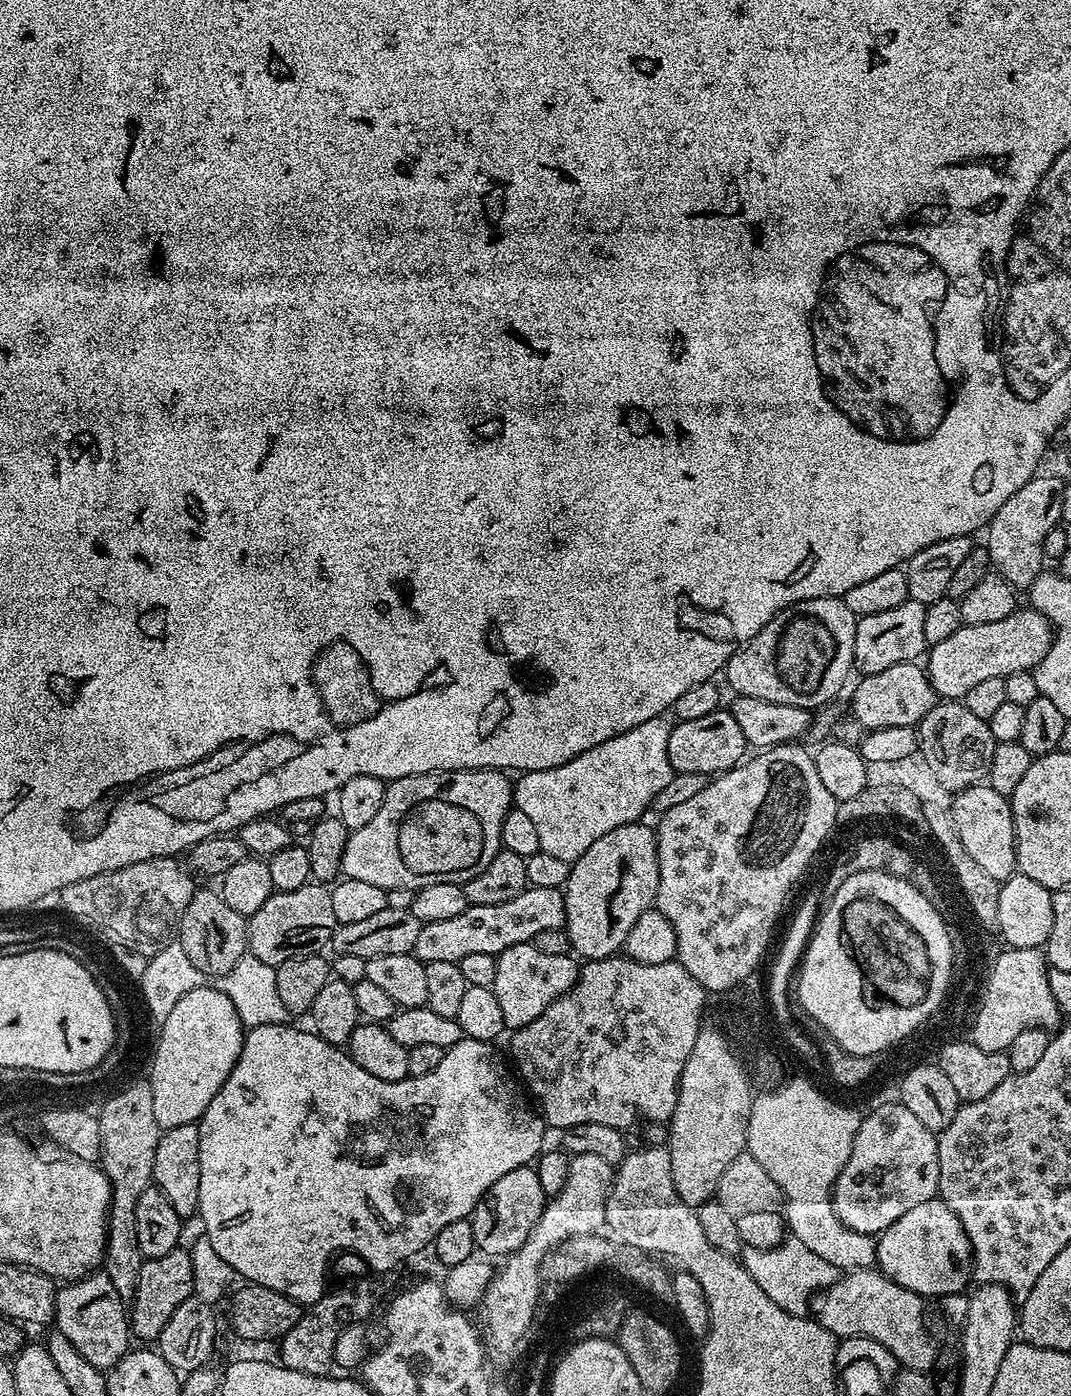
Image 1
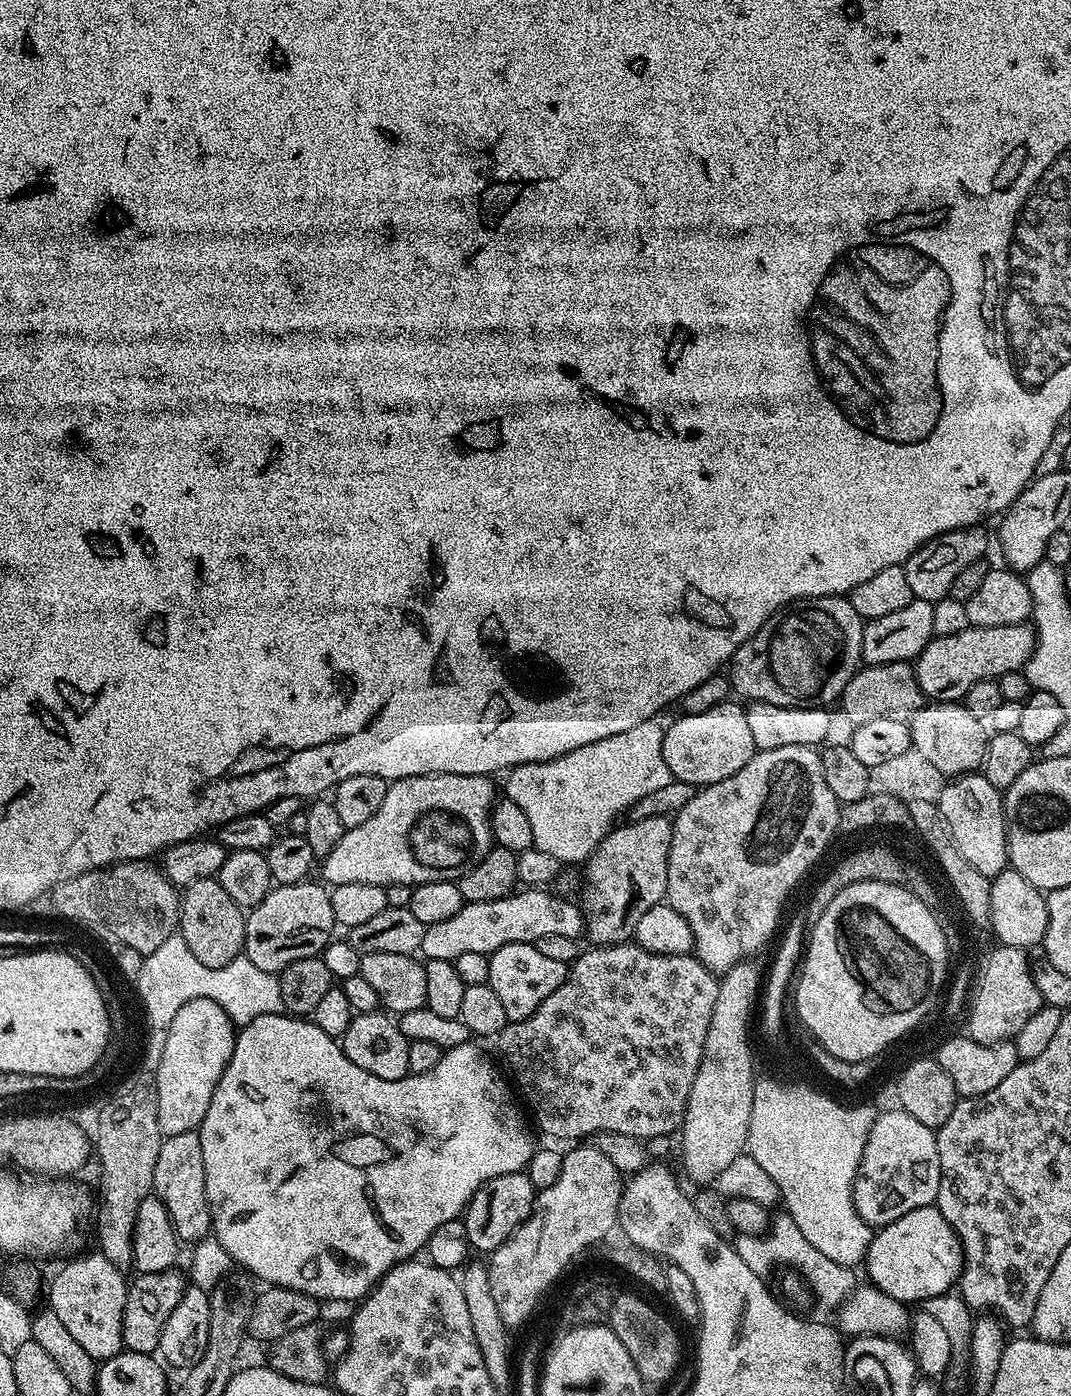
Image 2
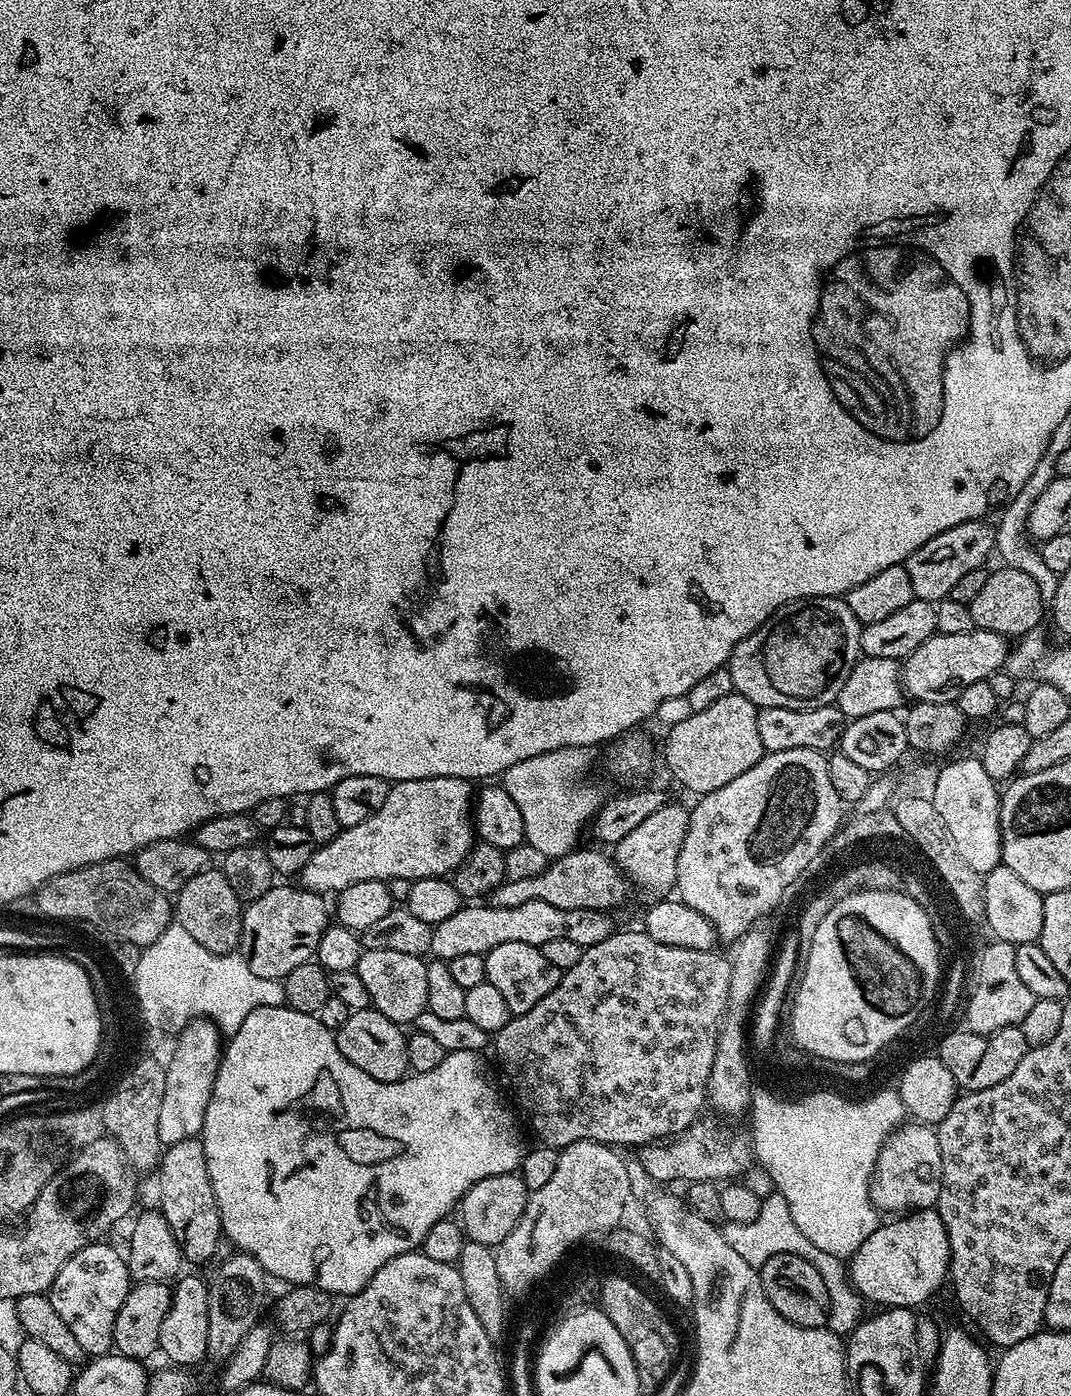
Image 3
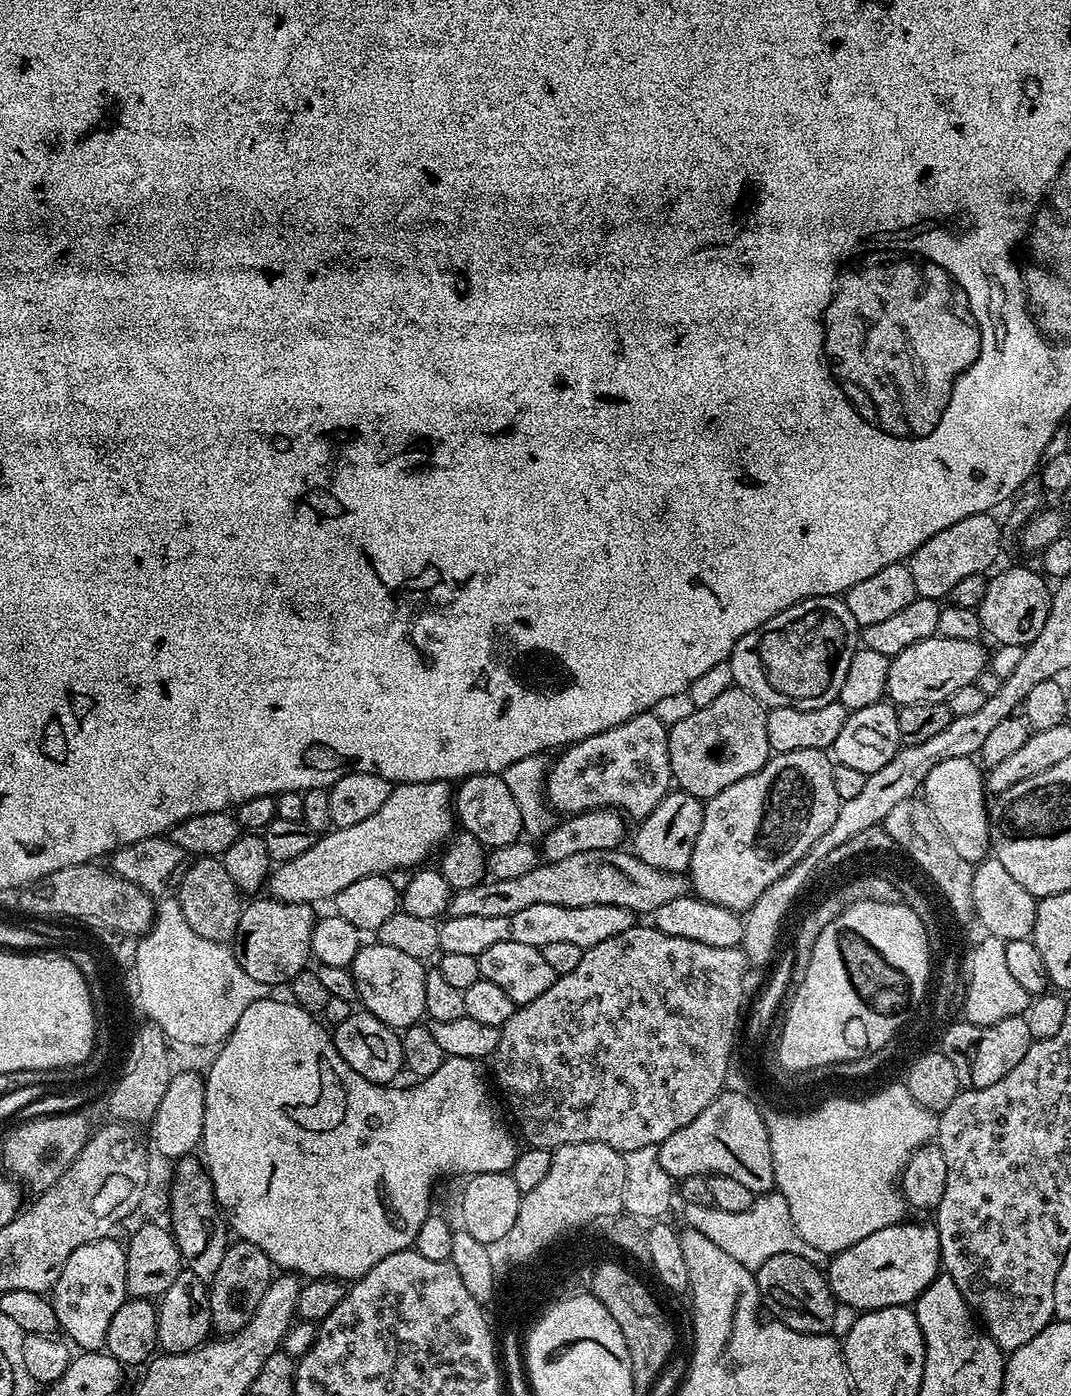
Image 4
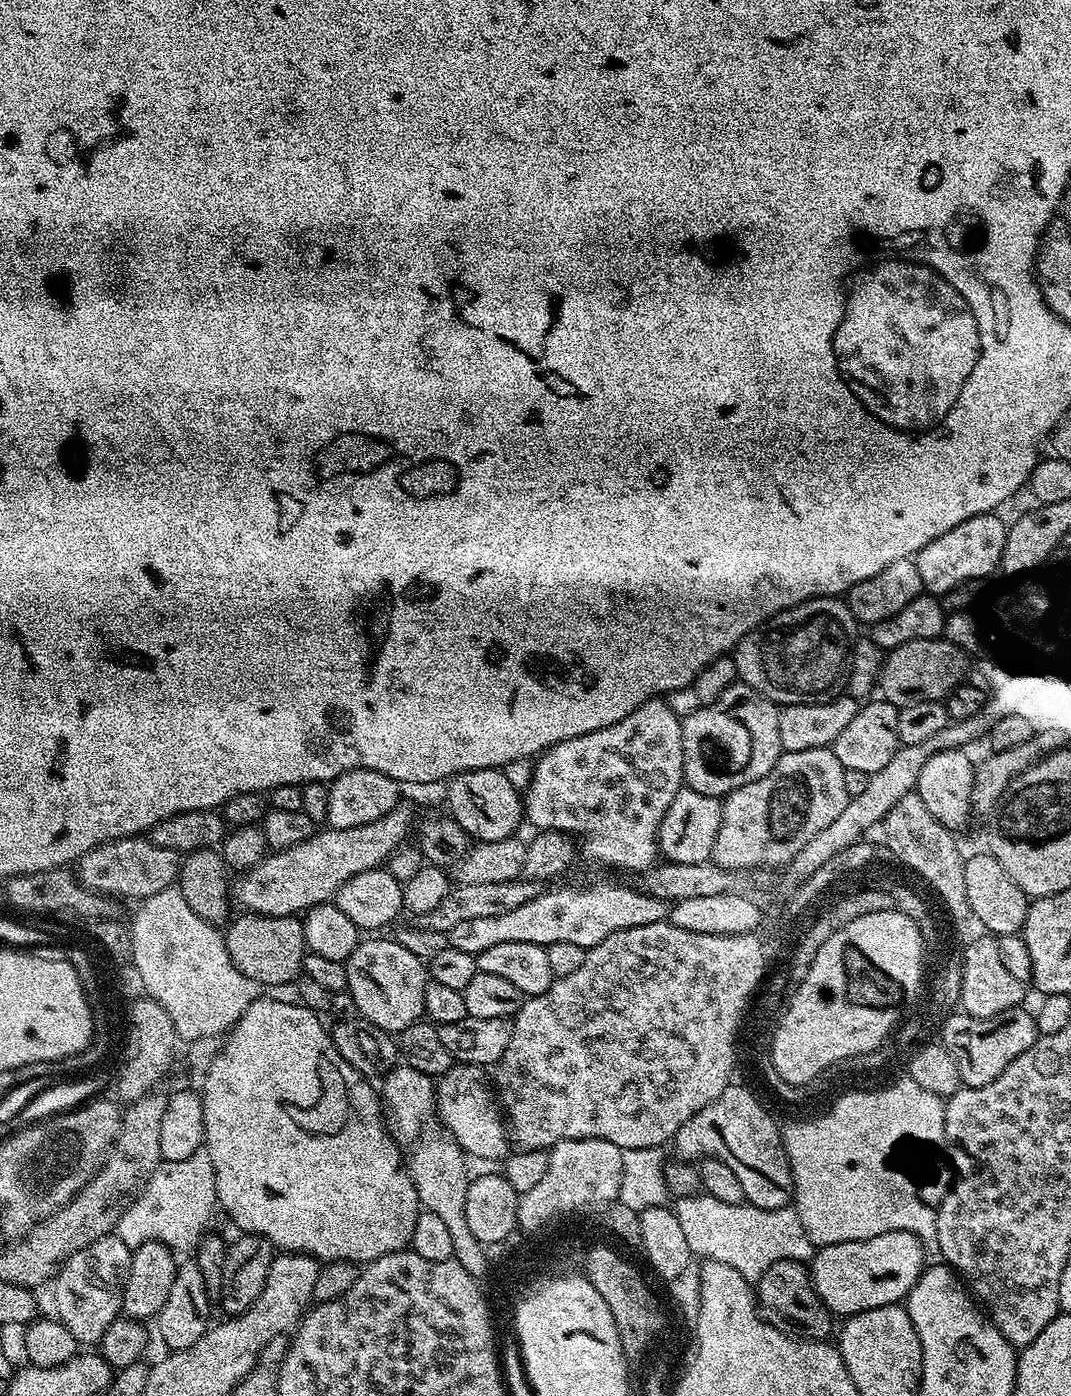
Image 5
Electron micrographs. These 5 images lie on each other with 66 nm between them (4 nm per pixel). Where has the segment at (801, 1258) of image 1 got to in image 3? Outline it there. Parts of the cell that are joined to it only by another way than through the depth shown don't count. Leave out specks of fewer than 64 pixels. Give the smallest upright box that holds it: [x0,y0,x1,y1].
[722,1191,865,1338]

